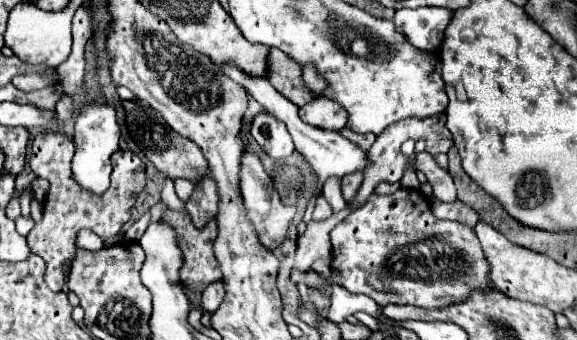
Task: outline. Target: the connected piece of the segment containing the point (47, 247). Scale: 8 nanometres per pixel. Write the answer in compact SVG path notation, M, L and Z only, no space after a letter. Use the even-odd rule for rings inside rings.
M55 130L55 132L37 132L31 142L31 154L27 158L31 170L37 174L37 178L49 180L49 190L43 200L43 220L35 224L35 228L29 232L27 242L31 252L41 256L47 264L45 270L45 282L51 290L63 290L65 276L63 276L63 262L71 262L75 256L75 236L81 228L93 230L99 238L107 240L119 234L123 224L131 218L131 208L135 204L135 196L139 196L139 190L145 188L145 164L137 154L131 150L117 150L115 156L111 156L113 174L111 174L111 186L103 194L87 192L85 188L79 188L75 184L71 174L71 156L75 154L75 144L69 134Z

